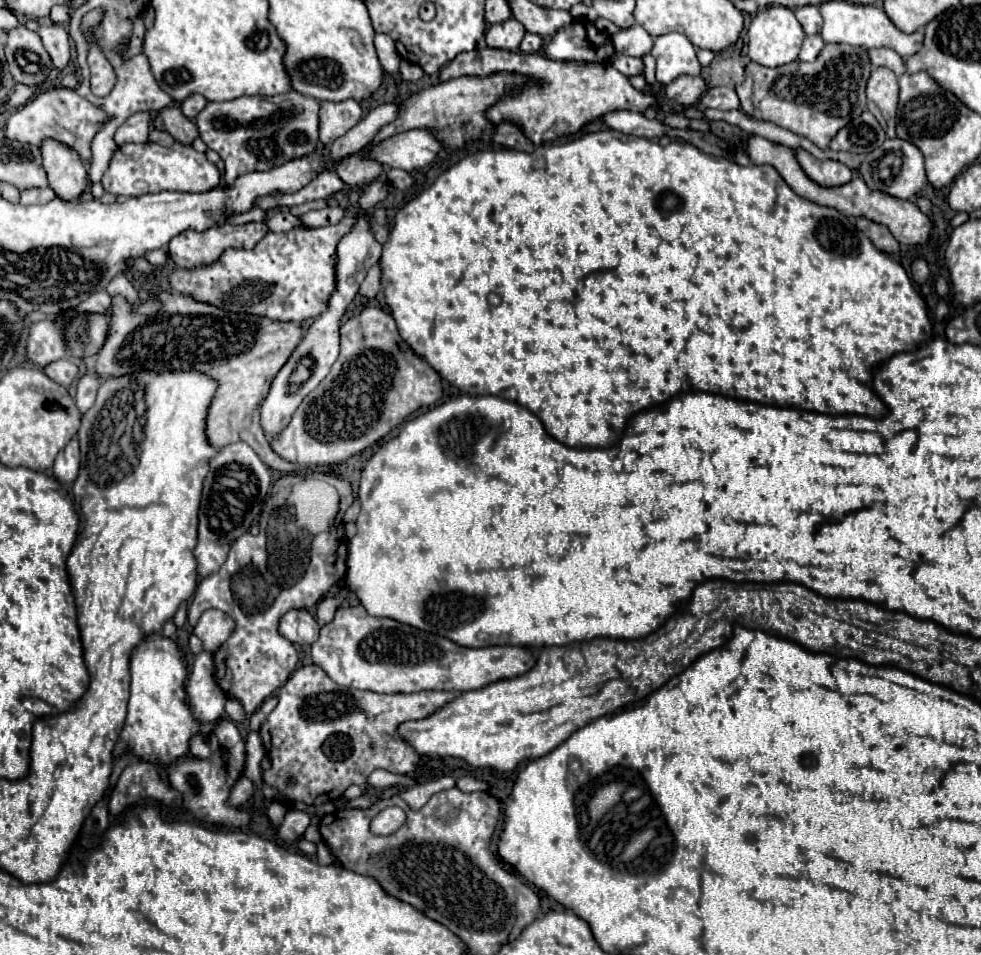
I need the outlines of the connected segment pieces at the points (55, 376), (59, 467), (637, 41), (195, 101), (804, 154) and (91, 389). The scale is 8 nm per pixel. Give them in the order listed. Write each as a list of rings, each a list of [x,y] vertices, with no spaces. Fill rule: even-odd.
[[[61,358],[61,360],[55,360],[51,364],[45,366],[45,374],[51,376],[51,380],[63,384],[63,386],[71,386],[71,382],[77,378],[77,364],[73,364],[71,360],[67,358]]]
[[[71,440],[55,458],[53,464],[53,474],[59,482],[71,484],[77,480],[79,474],[79,444],[77,440]]]
[[[633,24],[631,28],[613,34],[611,42],[617,52],[623,52],[625,56],[637,56],[637,58],[651,52],[653,48],[651,36],[639,24]]]
[[[195,94],[195,96],[189,96],[189,98],[185,98],[185,100],[181,102],[181,112],[183,112],[189,120],[193,120],[193,118],[203,110],[205,104],[207,104],[207,100],[205,100],[203,96]]]
[[[797,148],[797,160],[805,174],[815,180],[819,186],[841,186],[853,178],[853,170],[849,170],[839,160],[817,160],[803,148]]]
[[[87,372],[79,378],[79,384],[77,384],[77,396],[75,396],[75,402],[77,402],[77,408],[81,410],[81,414],[85,414],[91,404],[95,402],[95,396],[97,396],[97,388],[101,384],[101,376],[97,372]]]

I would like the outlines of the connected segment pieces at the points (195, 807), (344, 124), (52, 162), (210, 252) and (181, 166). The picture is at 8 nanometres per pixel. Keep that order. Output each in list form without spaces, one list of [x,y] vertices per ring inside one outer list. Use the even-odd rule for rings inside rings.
[[[225,718],[219,720],[217,730],[209,738],[209,746],[211,750],[215,750],[215,754],[219,754],[217,762],[203,760],[203,758],[187,758],[177,766],[167,768],[167,782],[183,794],[185,808],[191,814],[195,814],[199,820],[211,822],[211,824],[225,824],[229,828],[243,826],[249,822],[251,814],[243,808],[231,808],[227,804],[229,790],[233,788],[237,778],[243,774],[243,766],[245,766],[245,742],[235,722],[225,720]]]
[[[323,100],[319,104],[319,140],[329,146],[339,136],[343,136],[343,132],[353,128],[361,120],[361,114],[361,106],[355,100]]]
[[[55,140],[43,142],[41,152],[43,168],[47,172],[49,186],[55,190],[55,194],[65,202],[79,200],[89,184],[87,168],[79,160],[79,156],[71,152],[71,148]]]
[[[249,222],[249,224],[223,224],[223,226],[215,226],[207,232],[183,232],[179,236],[175,236],[169,242],[169,256],[171,260],[179,266],[179,268],[199,268],[199,266],[209,266],[213,262],[219,260],[219,256],[229,250],[229,248],[243,248],[243,250],[251,250],[255,248],[255,244],[269,232],[265,222]]]
[[[155,142],[143,144],[123,144],[117,148],[115,156],[107,172],[103,174],[103,188],[115,196],[143,196],[163,190],[177,190],[177,192],[207,192],[221,182],[219,168],[207,160],[205,154],[197,152],[191,146],[173,144],[169,148],[159,146]]]

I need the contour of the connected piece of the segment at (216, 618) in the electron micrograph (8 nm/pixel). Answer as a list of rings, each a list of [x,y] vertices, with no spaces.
[[[207,610],[195,626],[195,634],[203,640],[205,650],[217,652],[219,646],[233,634],[235,620],[221,610]]]

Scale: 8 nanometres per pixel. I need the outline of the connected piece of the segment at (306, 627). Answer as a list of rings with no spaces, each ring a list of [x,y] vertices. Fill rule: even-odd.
[[[289,610],[279,622],[279,634],[293,644],[313,644],[319,638],[319,626],[307,610]]]

